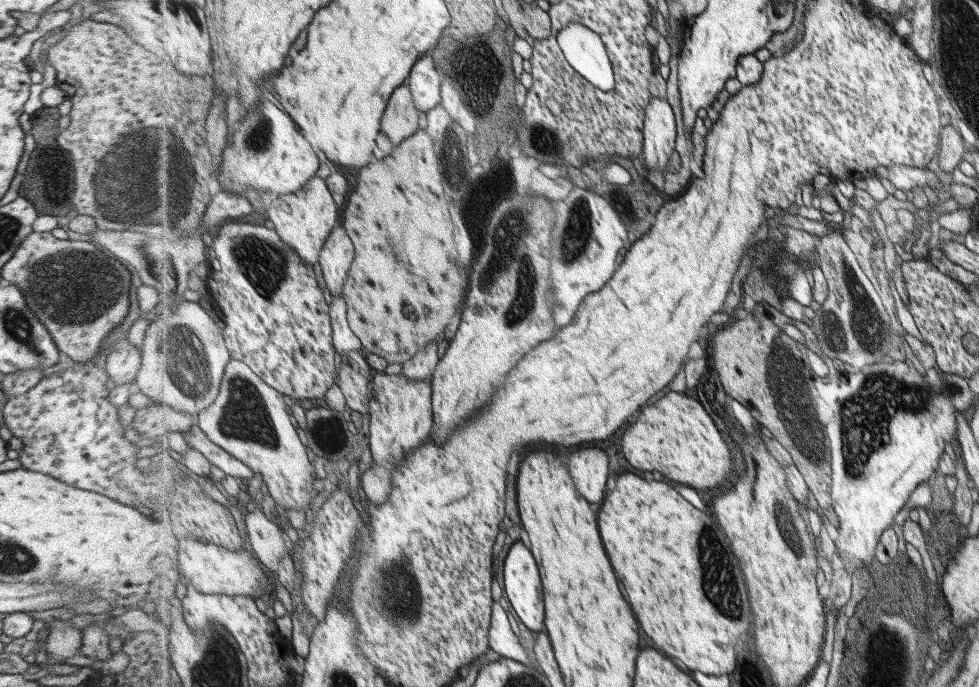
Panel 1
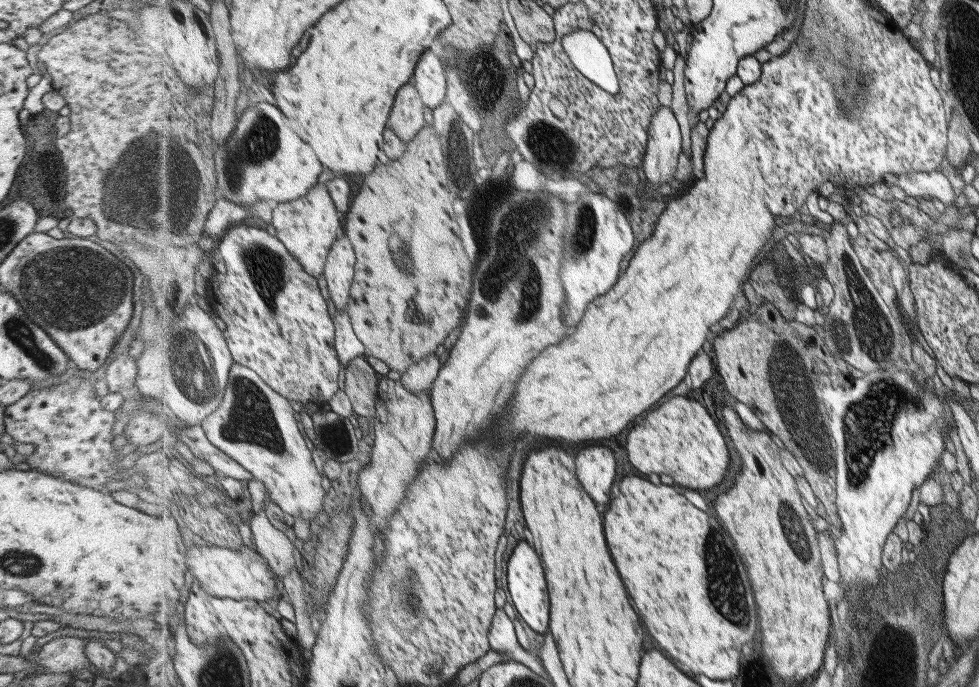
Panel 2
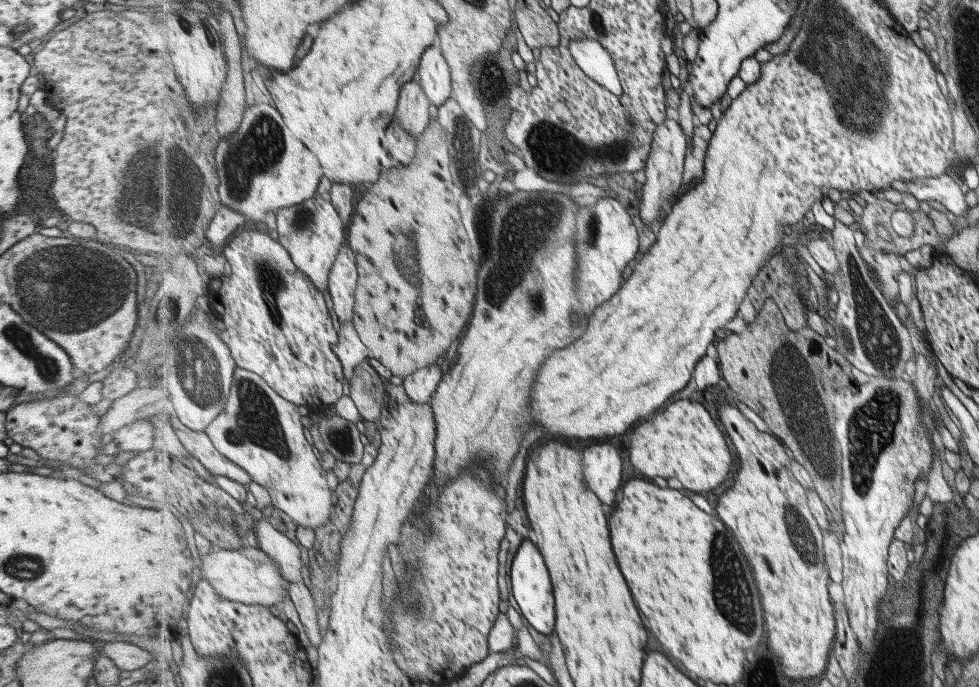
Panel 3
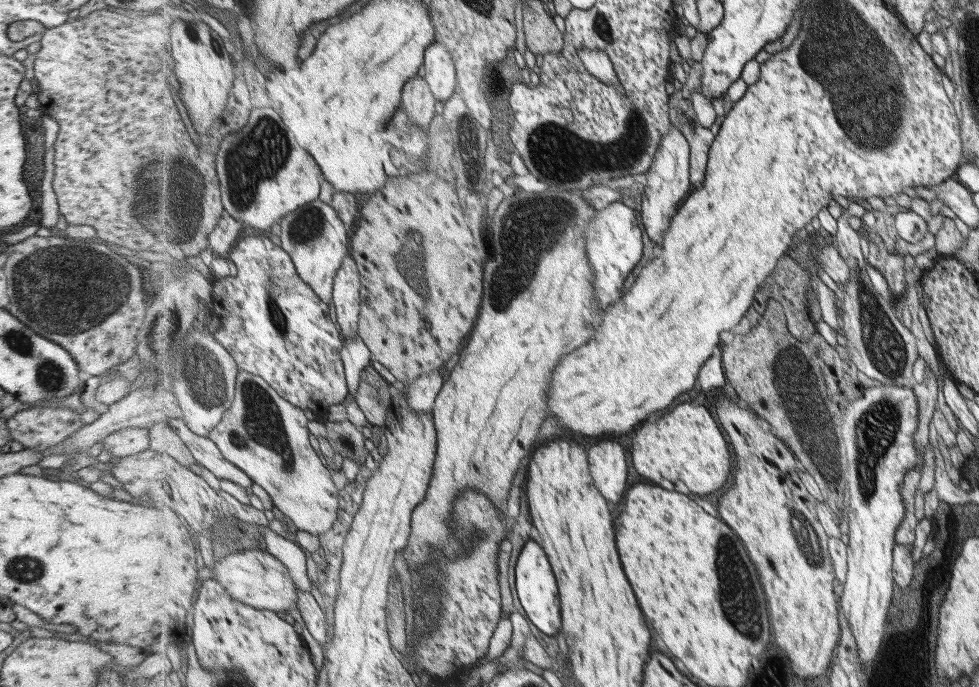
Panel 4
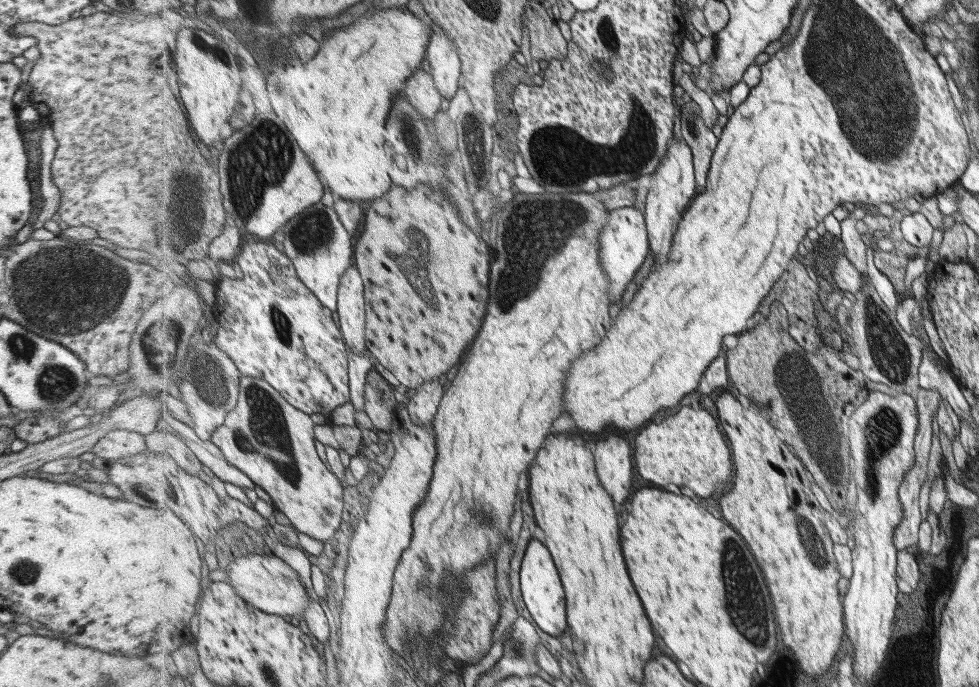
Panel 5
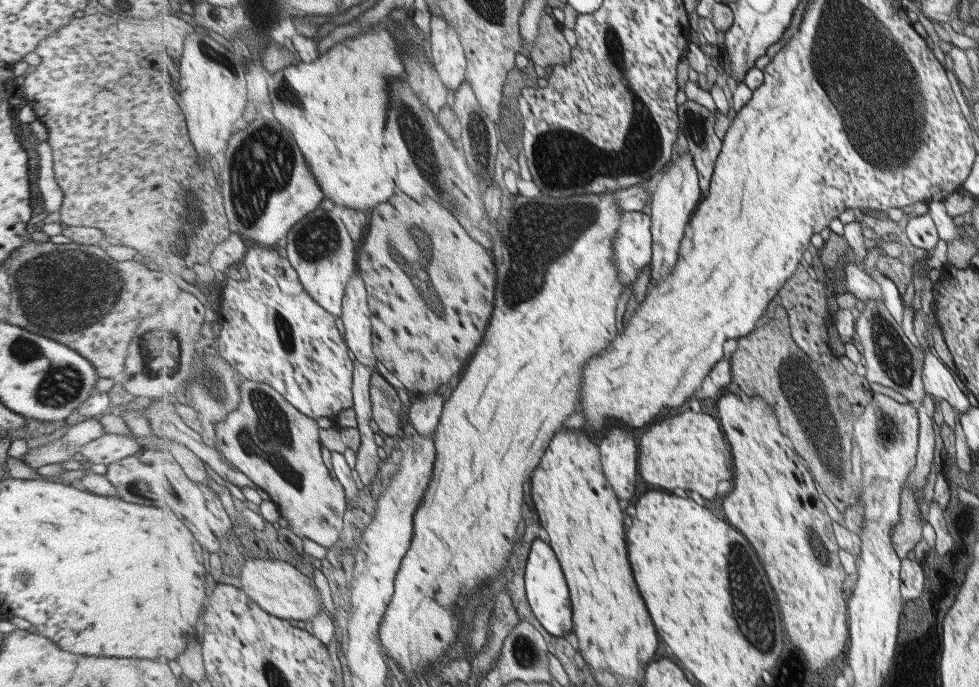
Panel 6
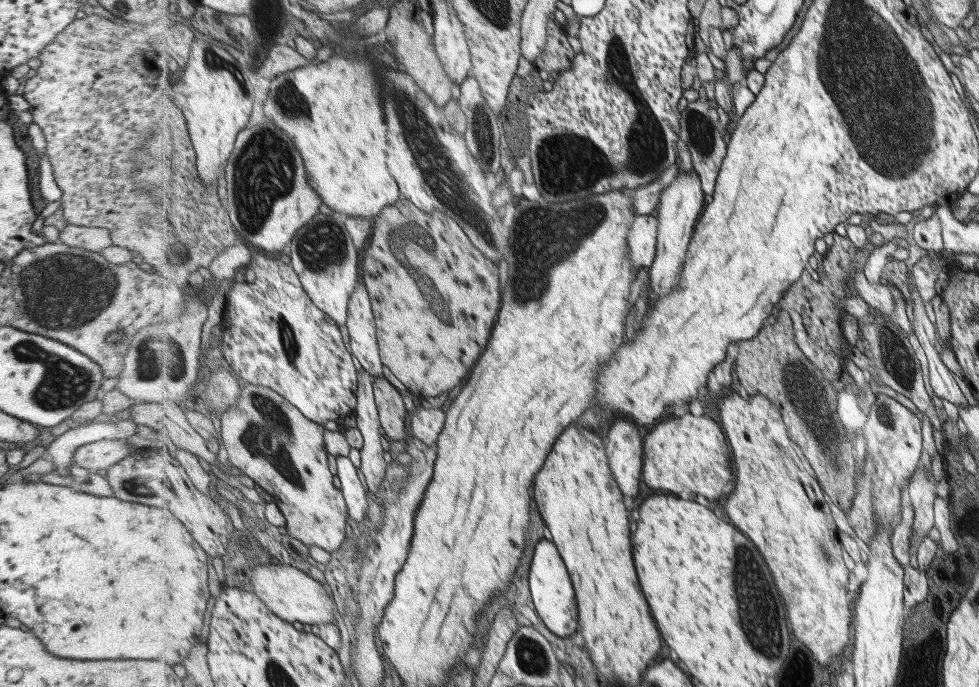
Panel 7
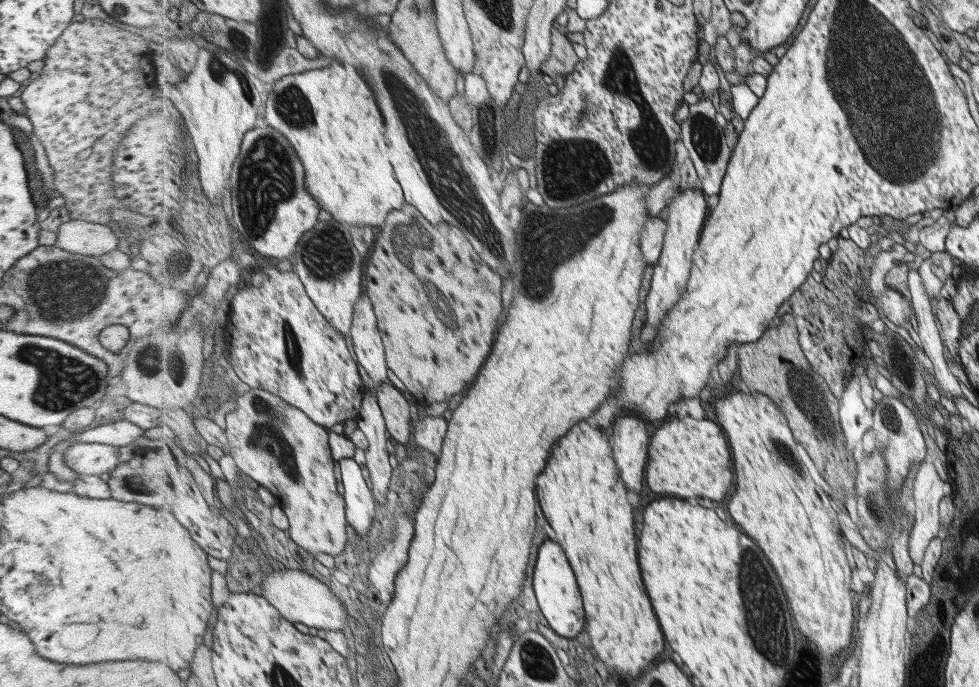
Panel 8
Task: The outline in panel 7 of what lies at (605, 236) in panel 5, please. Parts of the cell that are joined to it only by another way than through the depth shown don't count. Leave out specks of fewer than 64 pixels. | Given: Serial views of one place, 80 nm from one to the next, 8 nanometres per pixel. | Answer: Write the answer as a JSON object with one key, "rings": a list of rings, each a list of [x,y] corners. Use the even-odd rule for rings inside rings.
{"rings":[[[637,215],[630,230],[630,261],[635,268],[649,268],[658,254],[659,219]]]}

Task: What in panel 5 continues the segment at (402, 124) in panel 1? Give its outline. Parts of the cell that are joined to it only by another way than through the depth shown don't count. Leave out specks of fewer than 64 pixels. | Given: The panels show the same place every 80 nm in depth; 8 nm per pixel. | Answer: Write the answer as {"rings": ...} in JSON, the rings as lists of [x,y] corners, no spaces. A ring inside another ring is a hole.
{"rings":[[[423,70],[415,72],[415,76],[407,80],[404,95],[409,100],[409,104],[415,106],[417,112],[432,121],[441,111],[441,104],[445,100],[441,92],[437,90],[433,76]]]}

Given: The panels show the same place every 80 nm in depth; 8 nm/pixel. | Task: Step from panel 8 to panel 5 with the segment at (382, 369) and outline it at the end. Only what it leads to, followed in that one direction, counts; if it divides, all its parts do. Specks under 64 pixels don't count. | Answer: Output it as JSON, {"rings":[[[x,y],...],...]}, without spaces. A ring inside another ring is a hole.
{"rings":[[[352,263],[341,279],[338,294],[340,327],[347,346],[361,355],[367,350],[367,310],[365,310],[365,284],[359,270]]]}

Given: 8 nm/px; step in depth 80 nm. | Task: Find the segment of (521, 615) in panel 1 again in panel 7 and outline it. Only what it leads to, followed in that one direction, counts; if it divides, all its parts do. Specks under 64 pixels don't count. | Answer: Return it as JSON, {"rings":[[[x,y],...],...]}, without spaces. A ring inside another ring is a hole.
{"rings":[[[542,538],[536,544],[528,582],[537,615],[545,626],[563,638],[574,635],[579,628],[577,593],[574,582],[571,580],[571,574],[563,562],[562,554],[559,553],[553,541]]]}

